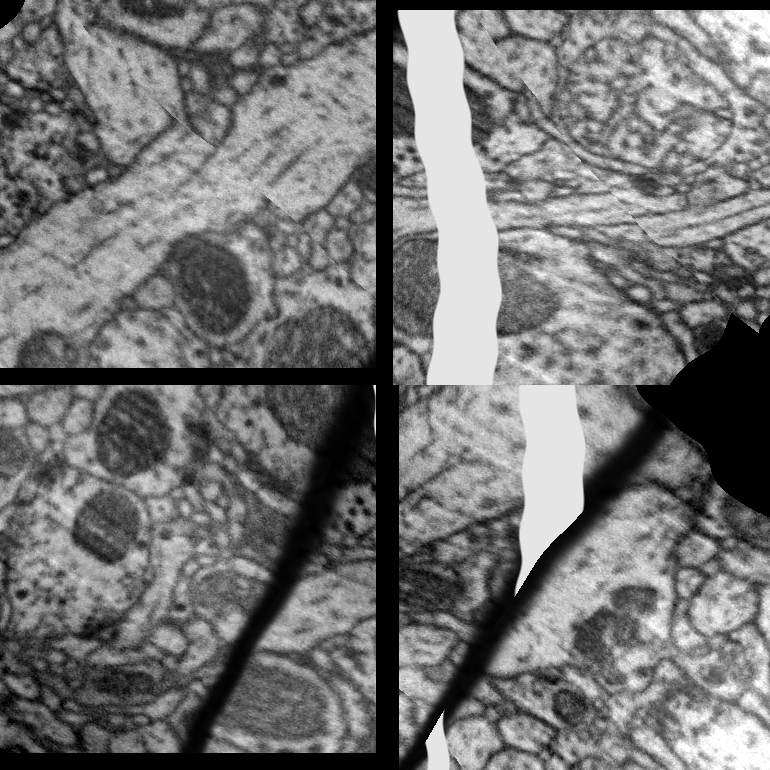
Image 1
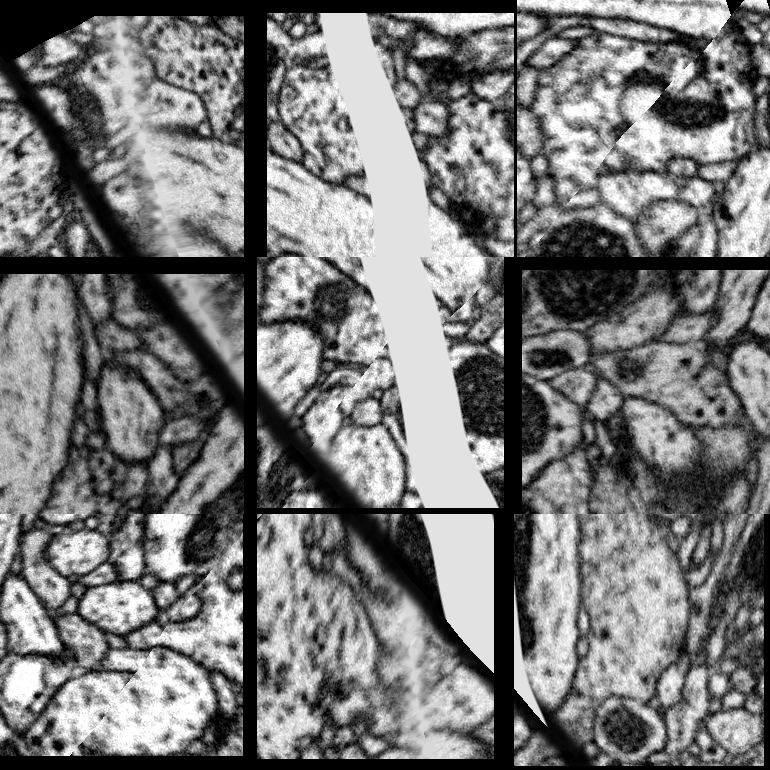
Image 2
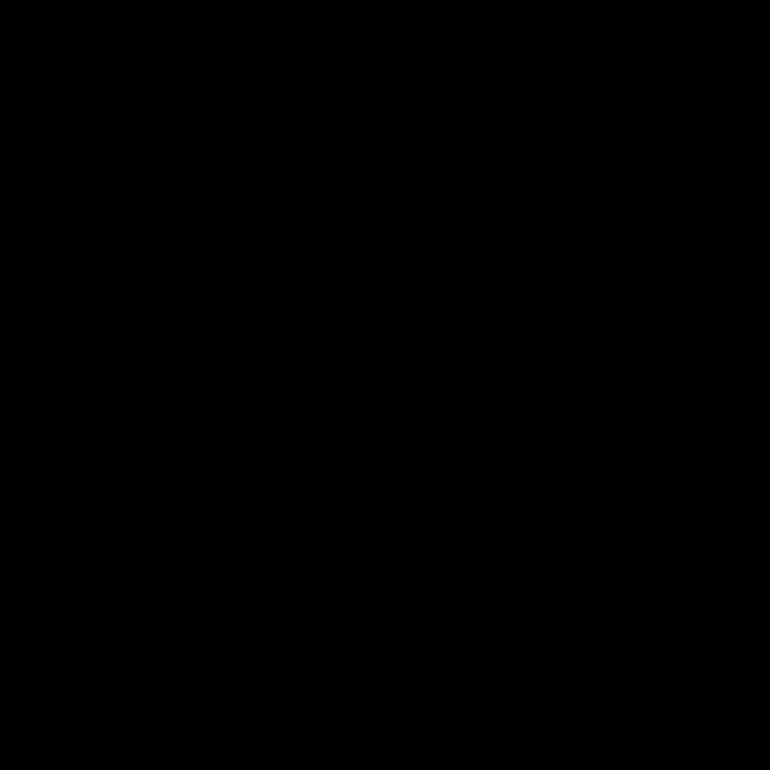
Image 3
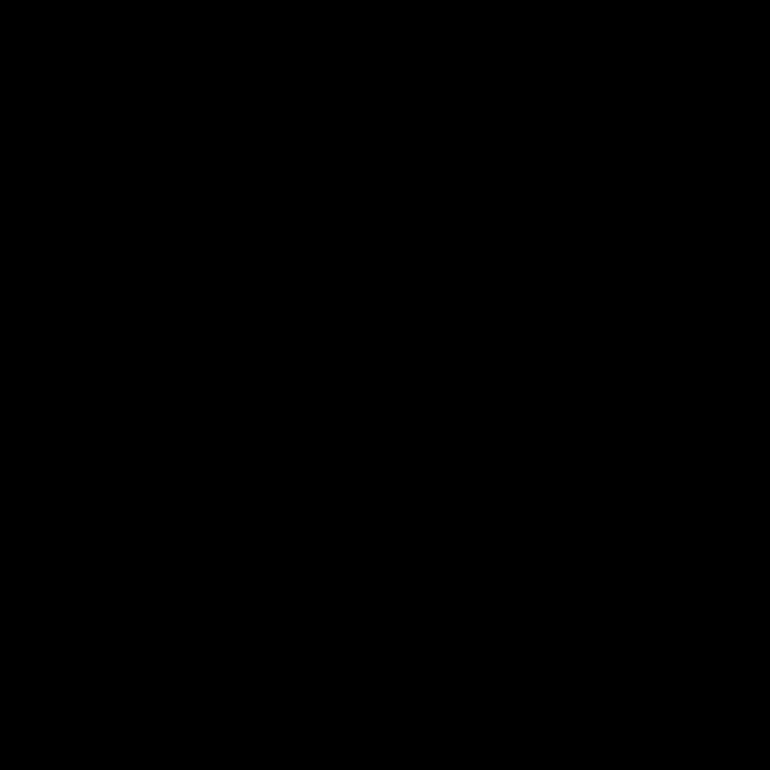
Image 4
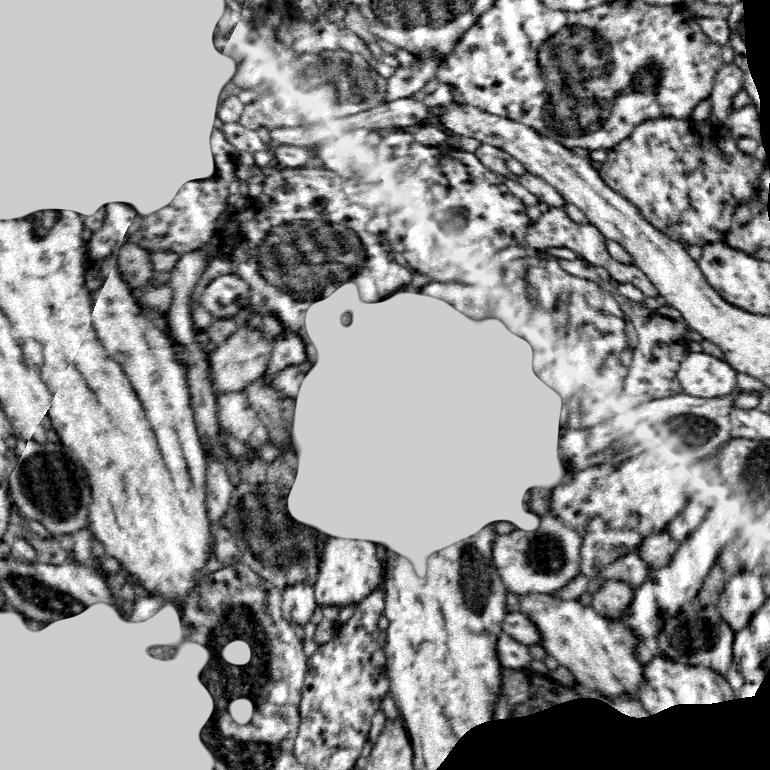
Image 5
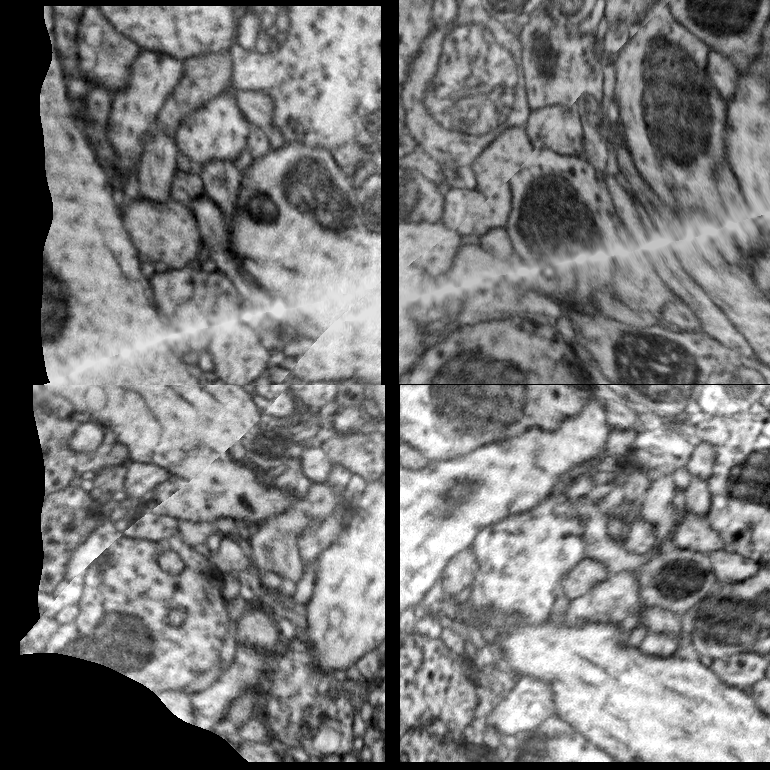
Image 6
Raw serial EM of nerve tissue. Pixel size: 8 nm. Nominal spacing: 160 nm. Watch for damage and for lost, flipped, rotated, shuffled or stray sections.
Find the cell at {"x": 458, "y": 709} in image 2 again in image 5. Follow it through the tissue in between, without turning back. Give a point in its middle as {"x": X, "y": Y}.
{"x": 704, "y": 376}

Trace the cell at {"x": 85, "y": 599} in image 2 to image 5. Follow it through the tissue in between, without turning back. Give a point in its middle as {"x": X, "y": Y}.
{"x": 598, "y": 652}

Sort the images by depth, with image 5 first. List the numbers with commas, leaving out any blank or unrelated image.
5, 1, 6, 2

